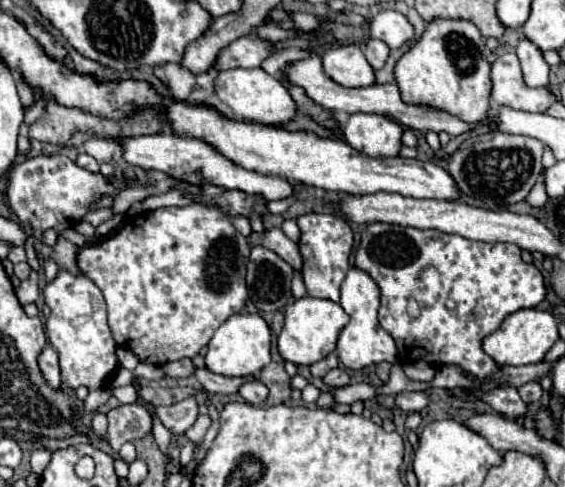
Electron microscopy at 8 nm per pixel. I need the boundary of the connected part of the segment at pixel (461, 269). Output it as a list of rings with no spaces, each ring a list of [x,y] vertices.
[[[370,223],[362,233],[360,247],[356,251],[356,267],[366,269],[370,277],[378,283],[382,291],[380,305],[380,325],[394,337],[398,347],[398,361],[426,361],[434,367],[458,365],[470,379],[472,385],[466,389],[470,395],[488,403],[496,413],[506,419],[524,419],[528,405],[520,399],[518,389],[512,385],[502,385],[490,391],[482,391],[482,383],[496,375],[502,365],[498,365],[490,355],[484,353],[482,341],[494,333],[504,317],[520,309],[536,307],[546,297],[546,285],[542,273],[532,265],[522,261],[522,249],[512,243],[482,243],[458,235],[440,233],[434,229],[422,231],[414,227],[400,227],[388,223]]]

